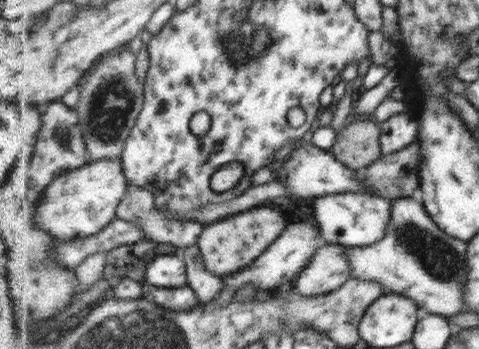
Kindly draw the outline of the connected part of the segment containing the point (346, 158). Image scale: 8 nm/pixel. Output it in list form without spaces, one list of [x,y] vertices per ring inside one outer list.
[[[358,121],[337,135],[331,153],[351,169],[361,171],[382,155],[381,128],[372,121]]]

